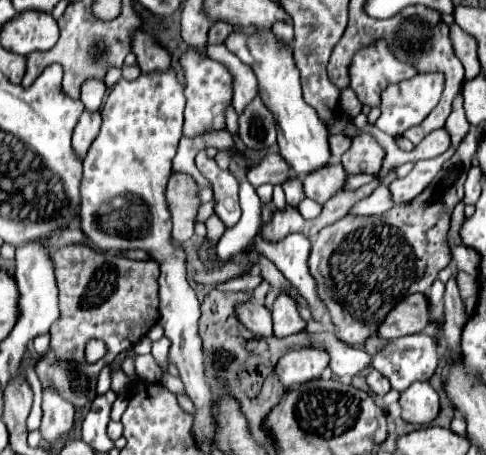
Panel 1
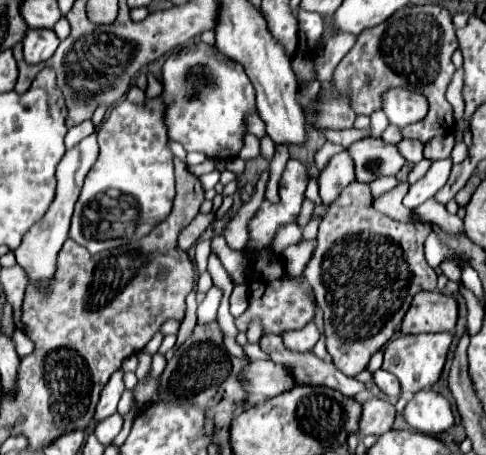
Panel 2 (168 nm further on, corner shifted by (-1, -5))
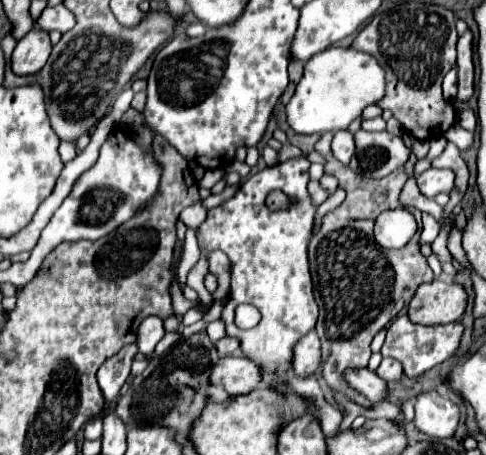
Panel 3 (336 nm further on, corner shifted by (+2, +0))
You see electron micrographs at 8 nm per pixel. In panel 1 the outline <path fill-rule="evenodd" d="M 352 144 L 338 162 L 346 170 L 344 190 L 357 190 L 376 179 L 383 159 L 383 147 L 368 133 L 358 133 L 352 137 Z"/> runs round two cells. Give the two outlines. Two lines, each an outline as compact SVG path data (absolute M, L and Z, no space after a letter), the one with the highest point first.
M360 132L351 139L349 149L338 158L346 175L377 175L385 157L383 147L368 133Z
M359 174L359 175L346 175L345 184L343 185L344 190L357 190L361 186L372 182L376 179L376 175Z

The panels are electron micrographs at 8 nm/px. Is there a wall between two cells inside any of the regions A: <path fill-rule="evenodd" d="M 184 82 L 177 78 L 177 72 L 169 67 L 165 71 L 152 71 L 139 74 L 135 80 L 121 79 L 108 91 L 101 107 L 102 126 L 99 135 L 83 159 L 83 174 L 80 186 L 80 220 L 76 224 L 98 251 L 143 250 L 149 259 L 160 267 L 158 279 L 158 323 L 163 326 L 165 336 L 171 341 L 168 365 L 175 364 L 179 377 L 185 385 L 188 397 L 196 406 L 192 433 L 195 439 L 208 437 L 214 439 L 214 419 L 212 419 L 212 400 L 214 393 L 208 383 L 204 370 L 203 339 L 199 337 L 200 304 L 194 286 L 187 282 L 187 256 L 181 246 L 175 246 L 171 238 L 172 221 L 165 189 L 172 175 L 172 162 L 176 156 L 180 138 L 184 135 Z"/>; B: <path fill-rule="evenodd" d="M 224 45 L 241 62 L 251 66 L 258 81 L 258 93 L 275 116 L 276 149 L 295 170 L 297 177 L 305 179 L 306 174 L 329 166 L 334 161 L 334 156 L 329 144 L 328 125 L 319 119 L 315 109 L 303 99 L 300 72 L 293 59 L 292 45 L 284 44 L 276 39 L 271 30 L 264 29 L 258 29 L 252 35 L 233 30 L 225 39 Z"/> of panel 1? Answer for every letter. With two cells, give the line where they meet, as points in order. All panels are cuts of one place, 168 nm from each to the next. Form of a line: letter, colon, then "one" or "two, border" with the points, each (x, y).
A: one
B: one

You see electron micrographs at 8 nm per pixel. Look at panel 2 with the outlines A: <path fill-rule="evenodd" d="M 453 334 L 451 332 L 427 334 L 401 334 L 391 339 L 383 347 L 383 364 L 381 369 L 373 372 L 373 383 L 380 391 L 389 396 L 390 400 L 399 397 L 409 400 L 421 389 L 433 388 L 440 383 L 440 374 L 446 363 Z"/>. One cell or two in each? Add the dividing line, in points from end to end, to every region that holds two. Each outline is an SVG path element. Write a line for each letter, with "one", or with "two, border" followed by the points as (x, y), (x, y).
A: two, border (381, 369), (388, 370), (397, 379), (400, 385), (400, 396)

